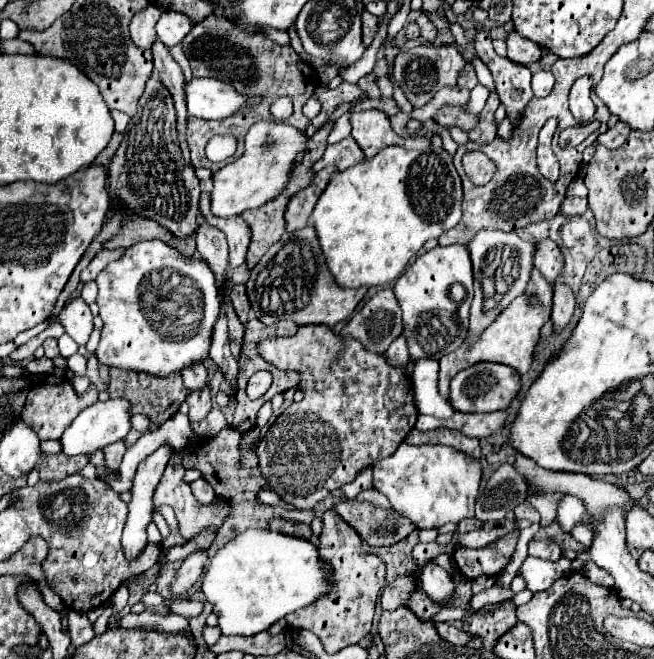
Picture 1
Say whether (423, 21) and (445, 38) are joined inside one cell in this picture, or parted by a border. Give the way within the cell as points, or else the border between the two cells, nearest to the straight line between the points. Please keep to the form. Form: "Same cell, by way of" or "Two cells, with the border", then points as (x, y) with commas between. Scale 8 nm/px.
Two cells, with the border (422, 13), (428, 16), (438, 30), (438, 36), (433, 42)

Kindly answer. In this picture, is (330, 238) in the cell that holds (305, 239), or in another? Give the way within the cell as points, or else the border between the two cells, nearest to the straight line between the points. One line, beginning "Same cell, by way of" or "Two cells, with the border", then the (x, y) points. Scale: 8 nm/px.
Two cells, with the border (308, 225), (314, 226), (320, 240), (321, 250), (324, 252), (325, 262), (328, 264), (329, 272), (332, 272), (333, 278)

